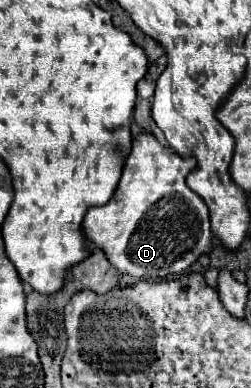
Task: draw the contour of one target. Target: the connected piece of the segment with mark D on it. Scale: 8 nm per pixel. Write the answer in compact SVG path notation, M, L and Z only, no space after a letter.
M137 133L133 137L131 153L125 159L119 185L107 205L91 207L83 219L83 233L95 247L99 247L107 261L125 275L135 279L165 279L169 275L183 273L201 255L213 251L213 233L209 223L209 209L187 185L185 177L195 169L193 157L179 157L177 153L163 147L153 135Z

